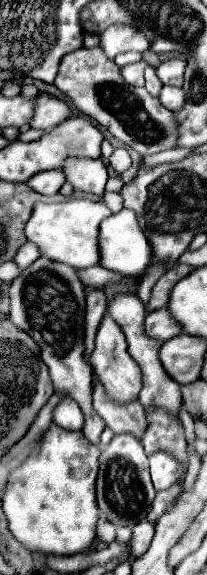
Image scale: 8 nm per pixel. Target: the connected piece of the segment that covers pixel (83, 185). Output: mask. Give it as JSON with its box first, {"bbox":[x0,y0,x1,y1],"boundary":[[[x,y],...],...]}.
{"bbox":[64,157,108,195],"boundary":[[[70,157],[66,159],[64,167],[66,181],[76,189],[84,193],[104,195],[104,185],[108,179],[108,167],[102,163],[102,159],[82,159],[82,157]]]}

